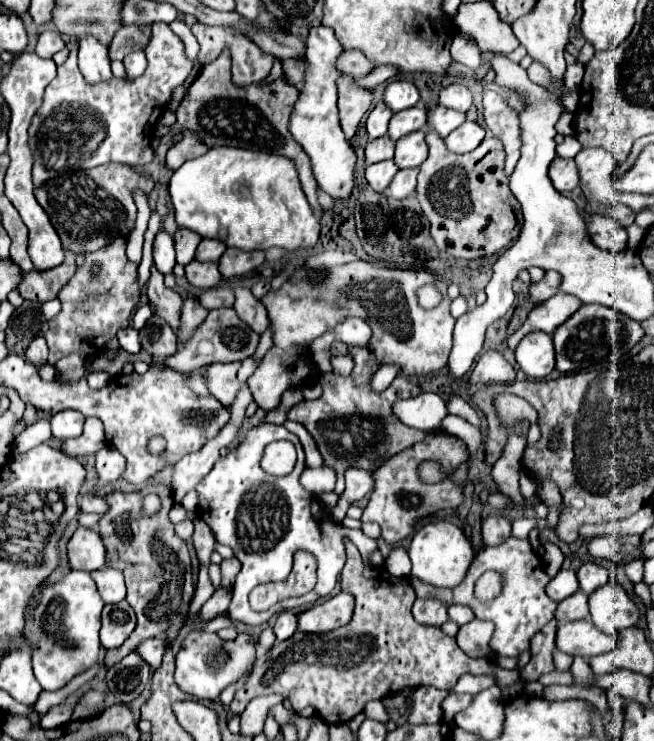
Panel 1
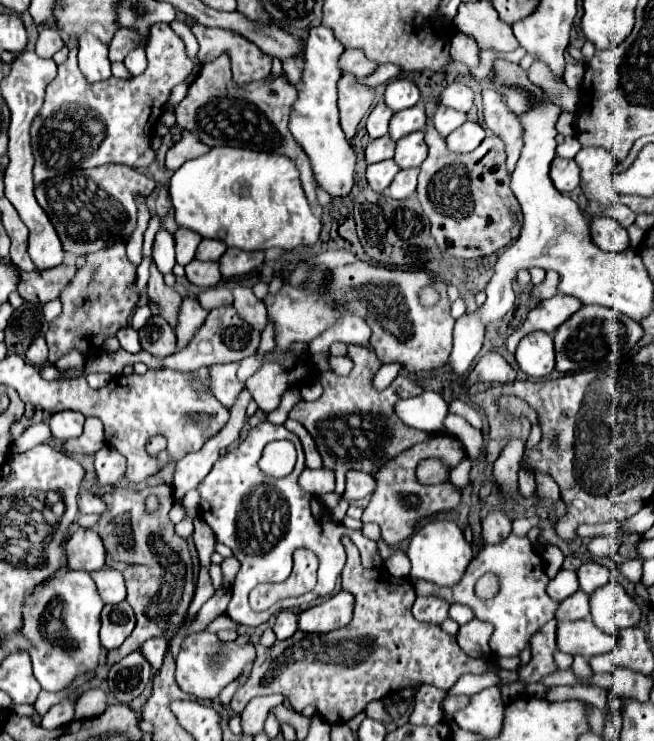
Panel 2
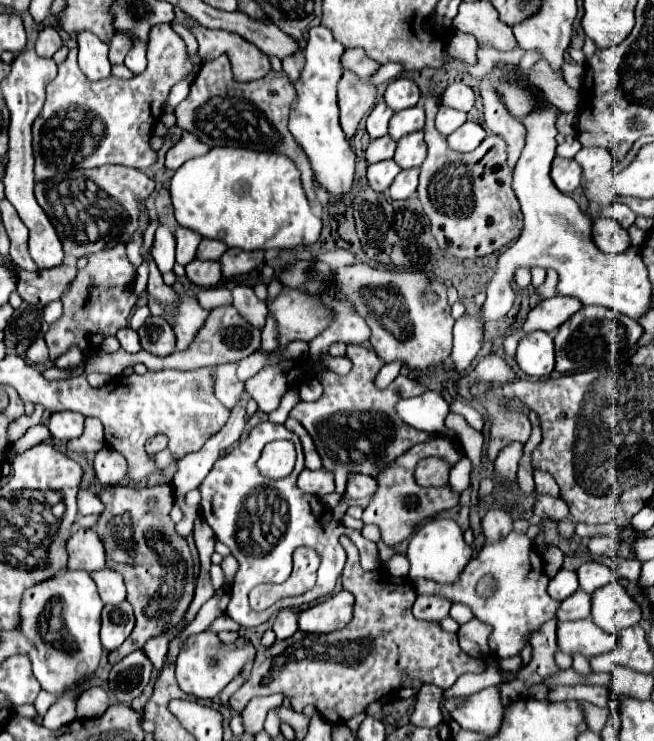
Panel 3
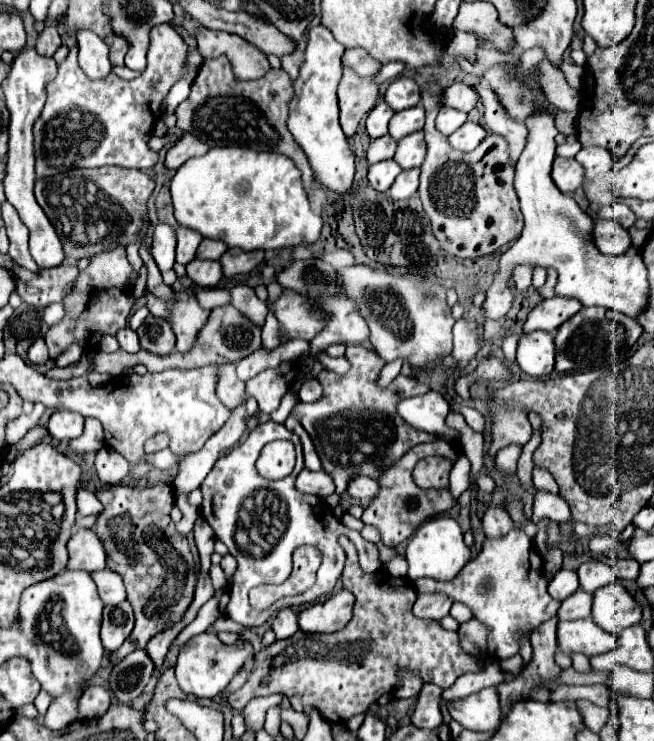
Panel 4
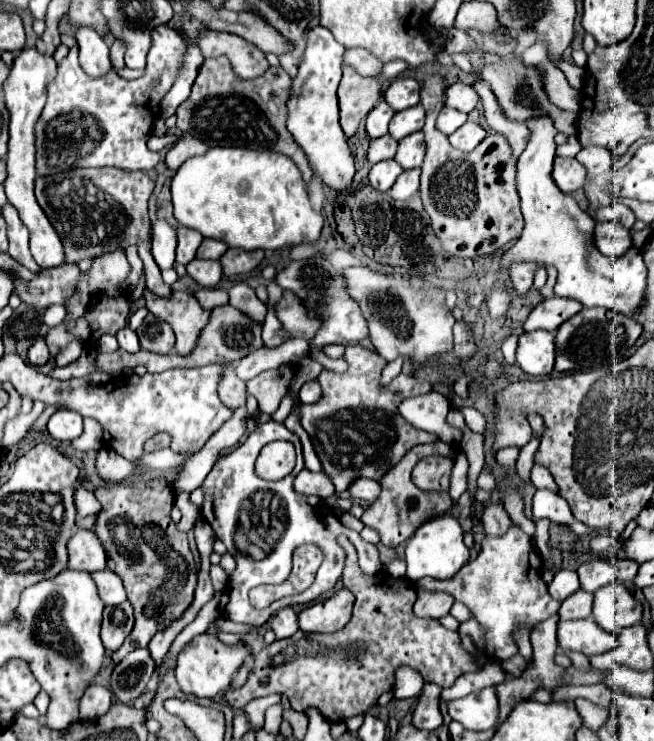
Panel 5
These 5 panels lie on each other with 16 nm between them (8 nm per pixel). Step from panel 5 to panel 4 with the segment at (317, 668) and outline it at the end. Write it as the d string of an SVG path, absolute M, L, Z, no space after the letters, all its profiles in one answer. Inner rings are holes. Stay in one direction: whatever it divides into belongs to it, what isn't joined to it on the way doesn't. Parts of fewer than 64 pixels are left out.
M346 536L339 537L339 544L348 556L342 584L356 596L352 620L346 628L332 634L304 634L298 630L294 636L276 640L272 646L258 652L250 680L228 698L234 710L244 710L256 696L280 692L292 702L296 712L314 706L330 724L342 724L366 712L382 694L394 692L400 670L410 670L420 676L422 682L440 688L450 688L456 678L466 672L484 670L478 658L460 648L456 632L448 632L438 622L420 620L412 614L416 588L410 578L394 578L386 568L368 574L358 564L356 546Z

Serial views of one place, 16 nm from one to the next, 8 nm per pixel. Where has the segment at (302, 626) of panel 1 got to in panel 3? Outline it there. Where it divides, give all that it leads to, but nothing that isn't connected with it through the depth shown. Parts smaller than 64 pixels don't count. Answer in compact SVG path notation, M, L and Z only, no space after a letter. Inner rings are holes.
M346 590L298 614L298 628L302 632L334 632L352 620L354 596Z

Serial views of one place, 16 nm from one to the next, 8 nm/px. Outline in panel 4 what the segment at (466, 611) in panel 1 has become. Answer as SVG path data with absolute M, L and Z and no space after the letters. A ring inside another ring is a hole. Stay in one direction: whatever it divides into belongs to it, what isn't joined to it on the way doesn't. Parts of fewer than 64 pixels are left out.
M454 602L452 608L450 608L450 616L452 616L454 620L458 620L460 624L464 624L464 622L468 622L468 620L472 618L472 612L470 612L468 606L464 606L464 604L460 604L460 602Z

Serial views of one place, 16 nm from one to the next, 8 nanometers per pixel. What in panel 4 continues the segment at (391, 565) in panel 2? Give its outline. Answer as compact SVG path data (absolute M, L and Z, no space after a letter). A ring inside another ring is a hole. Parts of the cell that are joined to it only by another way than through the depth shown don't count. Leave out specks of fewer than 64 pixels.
M394 556L388 564L386 564L386 570L392 574L392 576L406 576L408 572L408 562L404 556Z

